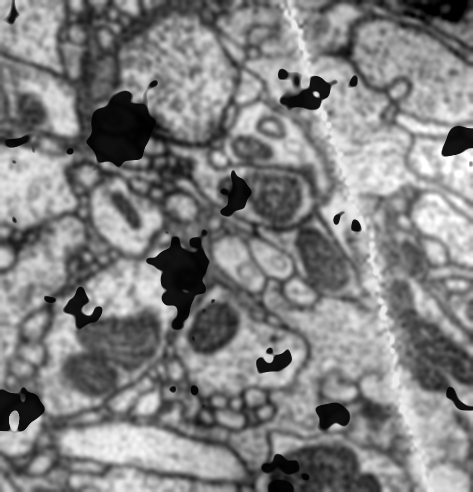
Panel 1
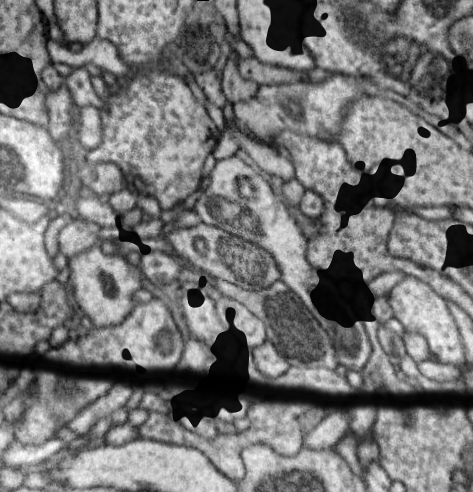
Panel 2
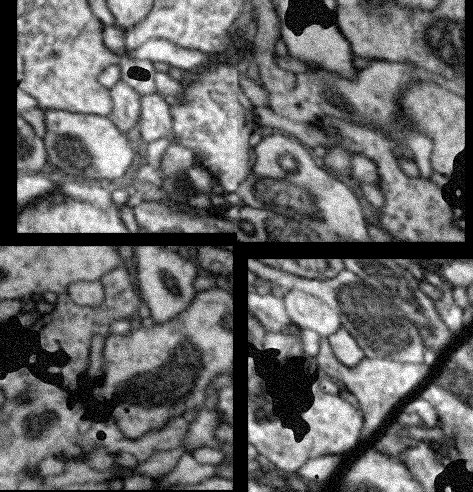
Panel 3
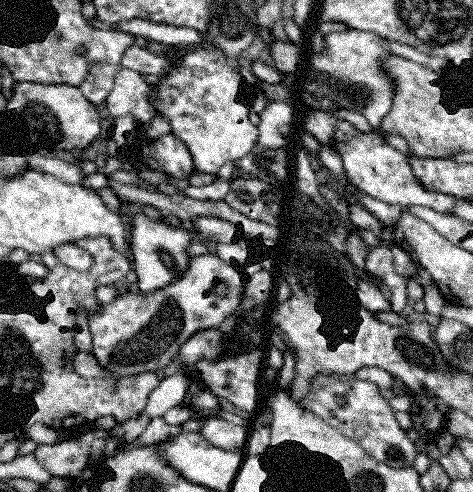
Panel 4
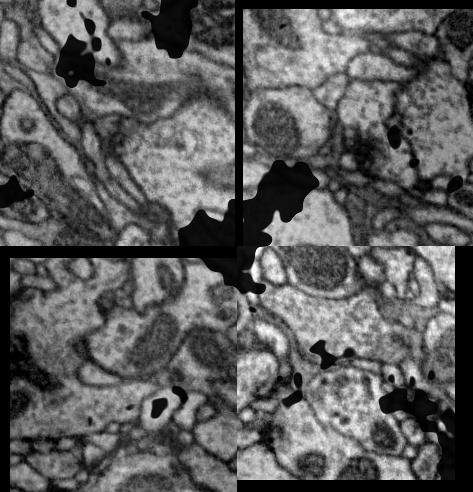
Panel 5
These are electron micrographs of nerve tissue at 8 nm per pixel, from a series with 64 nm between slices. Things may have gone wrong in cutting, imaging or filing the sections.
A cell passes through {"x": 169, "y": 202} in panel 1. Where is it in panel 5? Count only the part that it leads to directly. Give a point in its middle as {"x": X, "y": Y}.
{"x": 444, "y": 234}

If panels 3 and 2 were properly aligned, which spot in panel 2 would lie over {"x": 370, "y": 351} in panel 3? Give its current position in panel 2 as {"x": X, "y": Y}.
{"x": 289, "y": 360}

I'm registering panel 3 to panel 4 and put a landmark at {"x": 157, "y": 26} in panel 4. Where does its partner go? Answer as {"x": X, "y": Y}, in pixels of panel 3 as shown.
{"x": 186, "y": 52}

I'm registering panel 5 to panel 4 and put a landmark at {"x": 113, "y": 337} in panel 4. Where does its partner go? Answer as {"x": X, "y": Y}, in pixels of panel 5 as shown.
{"x": 108, "y": 346}

